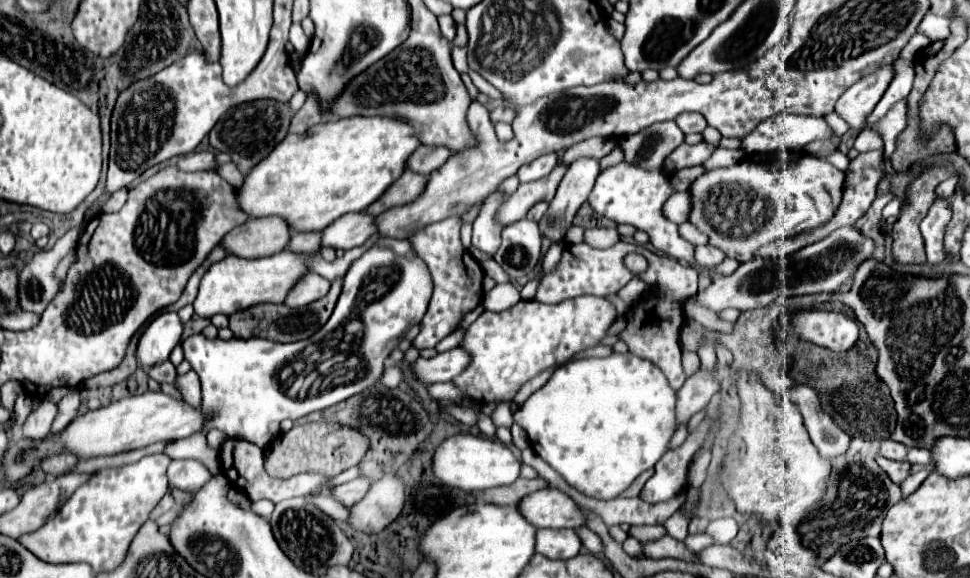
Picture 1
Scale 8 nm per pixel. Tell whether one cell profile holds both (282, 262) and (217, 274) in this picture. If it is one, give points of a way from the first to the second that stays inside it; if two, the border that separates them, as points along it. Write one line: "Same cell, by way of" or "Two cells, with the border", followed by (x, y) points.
Same cell, by way of (251, 282)

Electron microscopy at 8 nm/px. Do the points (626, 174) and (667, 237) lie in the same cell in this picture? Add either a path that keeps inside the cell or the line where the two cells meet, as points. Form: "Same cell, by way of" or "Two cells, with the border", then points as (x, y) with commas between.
Same cell, by way of (632, 196), (660, 229), (665, 237)

